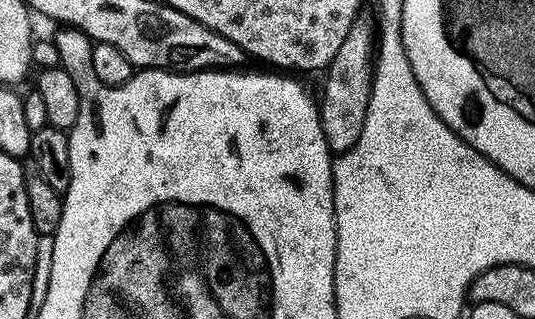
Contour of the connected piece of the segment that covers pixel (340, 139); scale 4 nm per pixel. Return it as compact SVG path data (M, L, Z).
M364 21L358 22L351 29L351 33L347 33L339 53L335 53L335 61L331 61L324 72L325 92L319 95L323 137L334 156L351 150L363 133L363 121L367 121L367 105L371 101L374 62L374 28L370 24L368 27Z

